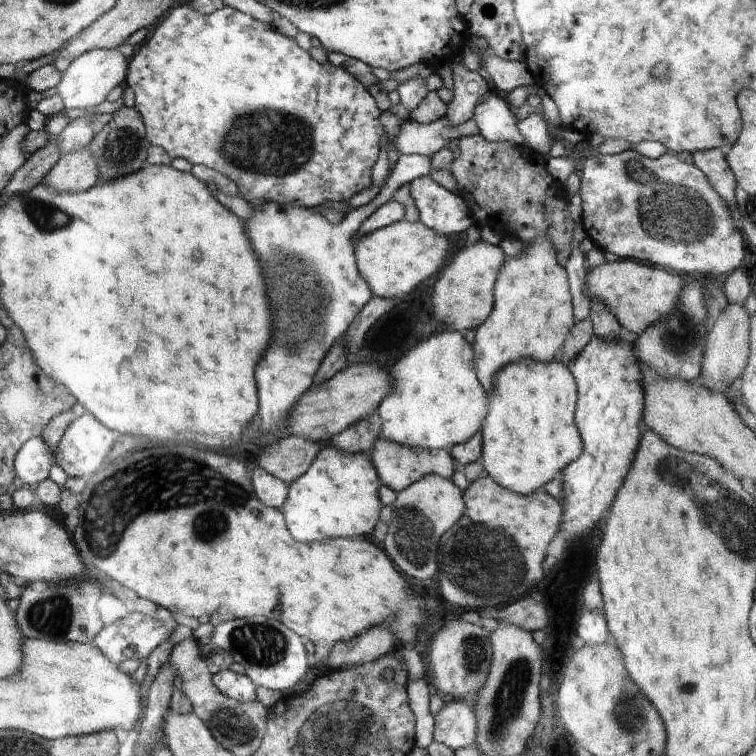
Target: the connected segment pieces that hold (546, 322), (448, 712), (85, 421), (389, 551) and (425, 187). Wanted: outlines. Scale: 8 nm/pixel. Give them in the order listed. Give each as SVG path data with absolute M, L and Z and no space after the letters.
M548 235L536 237L531 243L524 244L518 256L506 258L498 271L493 297L492 312L476 329L472 344L477 377L487 394L491 391L493 376L507 364L522 357L530 357L543 363L558 358L567 334L575 323L567 272L556 258L555 248Z
M447 699L446 704L433 717L434 741L448 745L453 751L475 742L476 717L472 708L462 699Z
M86 412L82 416L75 416L66 428L54 452L55 464L60 466L68 477L86 479L93 476L96 470L102 466L102 462L108 456L114 442L116 442L116 431L109 429L92 414Z
M427 474L403 491L397 492L391 504L391 523L385 536L385 553L395 568L418 580L431 583L437 574L437 552L441 536L464 514L465 502L461 491L452 479Z
M429 174L412 180L410 190L420 215L419 221L438 234L462 234L473 225L465 200L446 190Z

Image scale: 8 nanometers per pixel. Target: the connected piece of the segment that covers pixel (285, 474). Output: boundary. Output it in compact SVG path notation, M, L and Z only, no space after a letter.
M288 435L264 446L258 466L289 485L310 468L322 448L323 444Z

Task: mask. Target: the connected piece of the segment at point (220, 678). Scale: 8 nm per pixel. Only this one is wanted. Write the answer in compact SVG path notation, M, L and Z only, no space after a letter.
M230 669L219 670L211 675L216 688L241 703L256 700L257 684L246 675L237 674Z

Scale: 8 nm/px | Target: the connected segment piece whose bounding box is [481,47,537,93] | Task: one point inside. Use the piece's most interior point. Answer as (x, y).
(505, 75)

